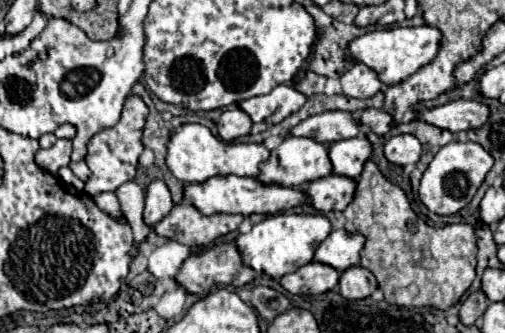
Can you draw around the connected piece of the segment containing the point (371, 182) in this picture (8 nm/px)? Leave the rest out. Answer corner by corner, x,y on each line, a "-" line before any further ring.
368,160
360,178
356,180
354,200
342,212
344,228
348,232
358,232
366,238
366,244
360,252
360,266
368,268
376,280
378,288
384,292
384,300
396,306
434,306
440,310
448,310
454,306
462,294
470,288
476,272
476,236
470,224
448,224
446,228
432,228
424,220
420,220
406,200
406,194
400,186
388,182
378,166

